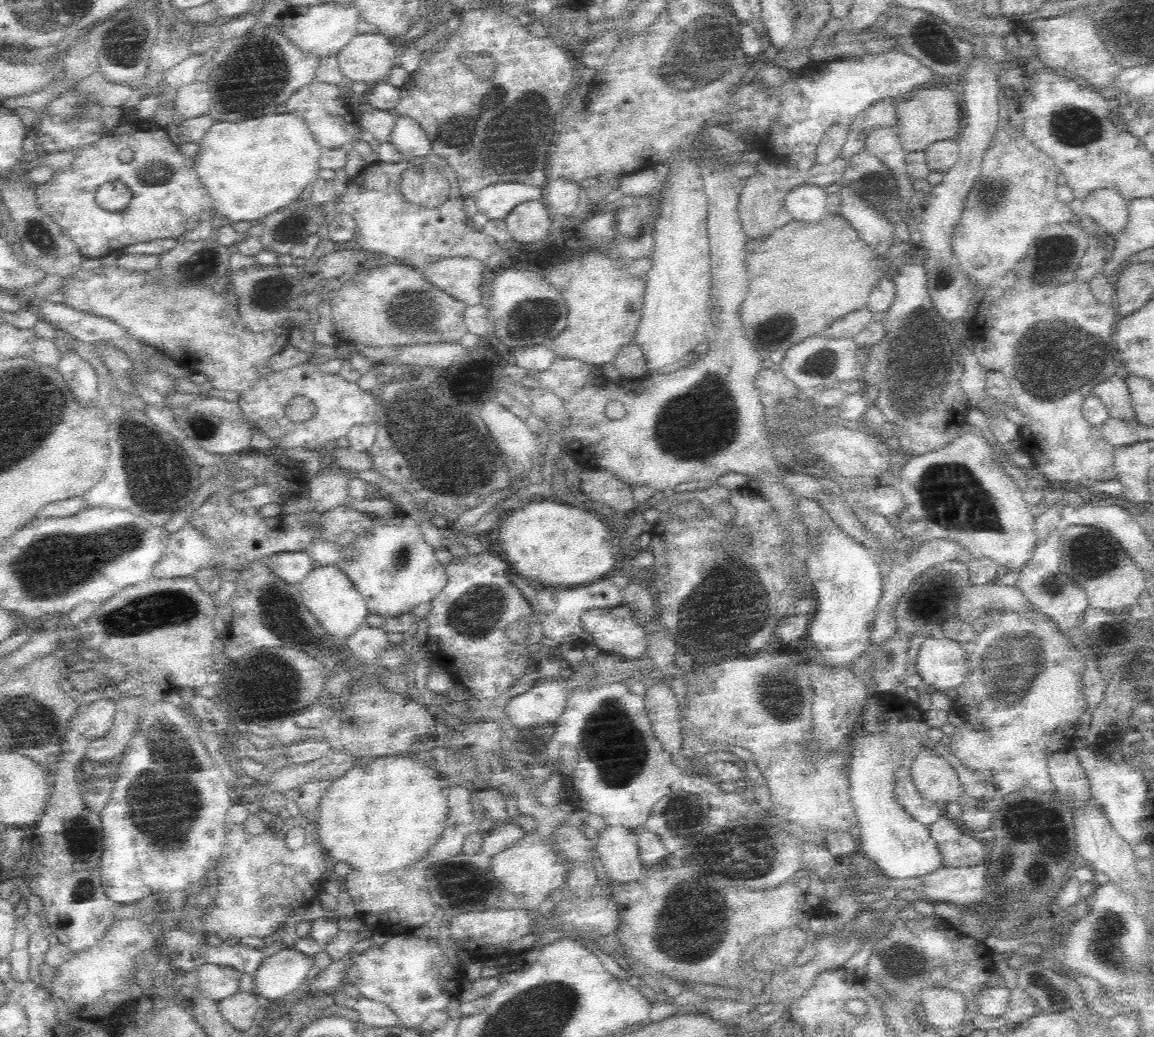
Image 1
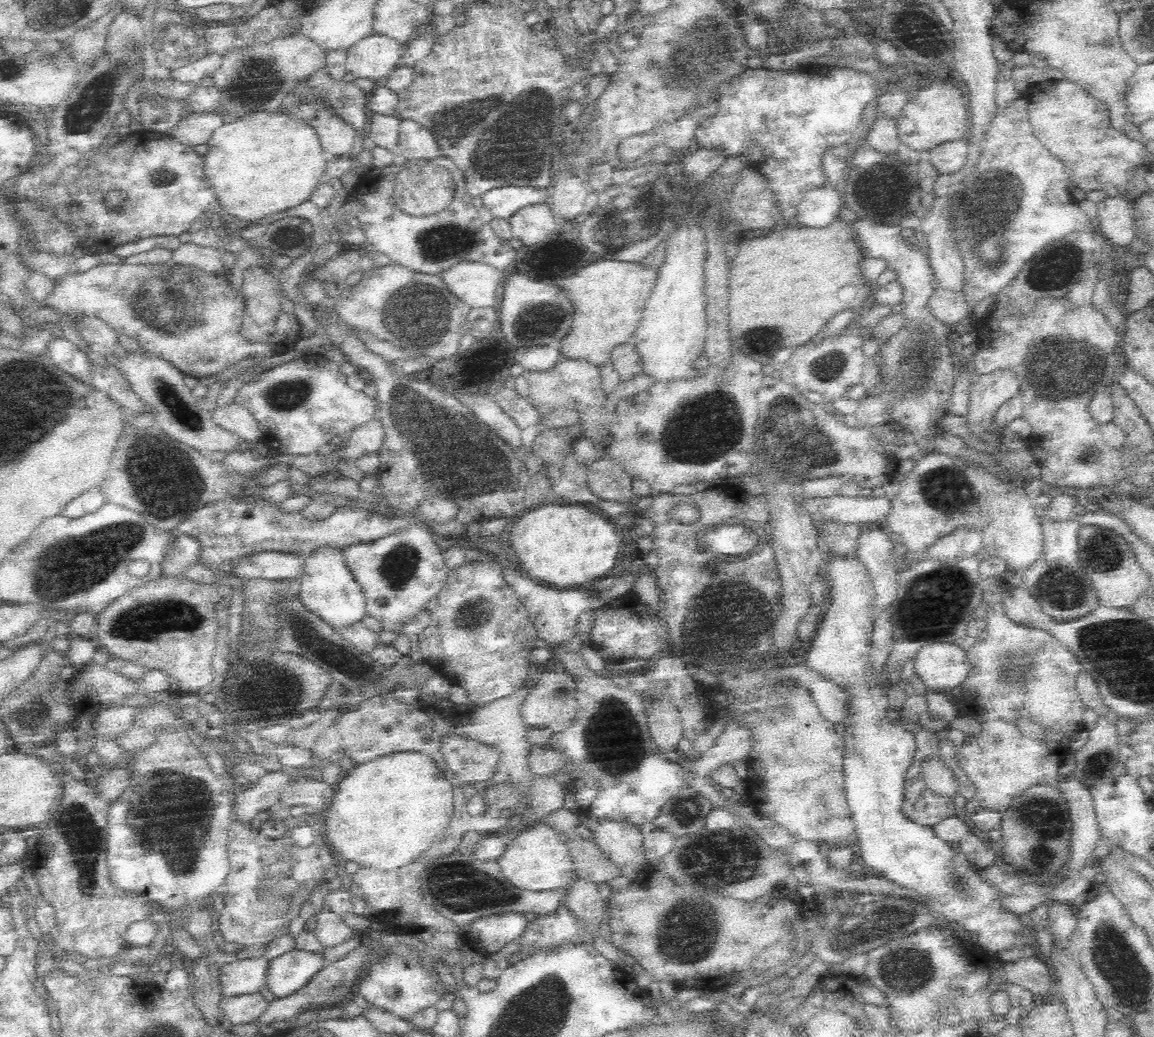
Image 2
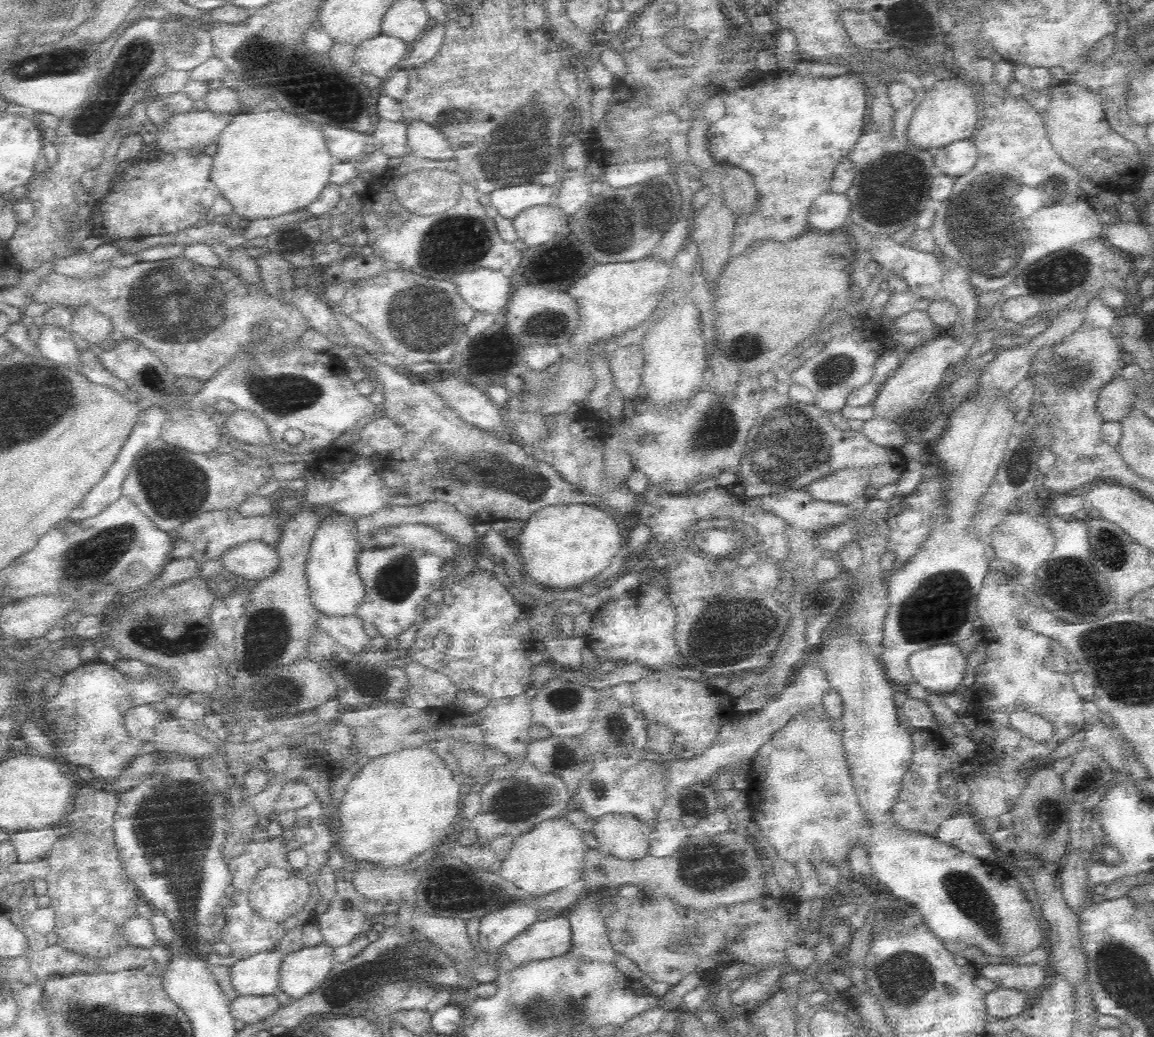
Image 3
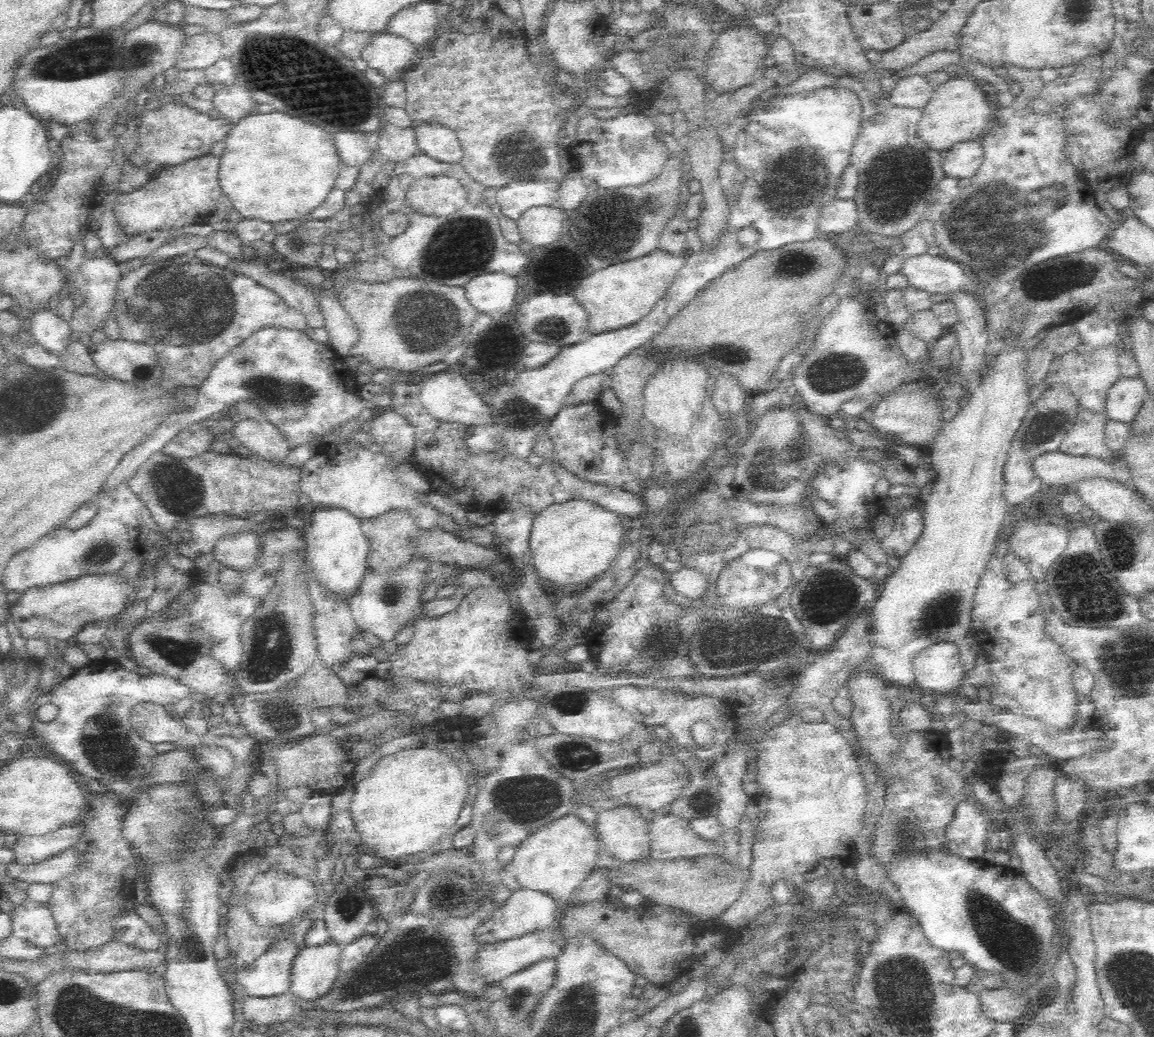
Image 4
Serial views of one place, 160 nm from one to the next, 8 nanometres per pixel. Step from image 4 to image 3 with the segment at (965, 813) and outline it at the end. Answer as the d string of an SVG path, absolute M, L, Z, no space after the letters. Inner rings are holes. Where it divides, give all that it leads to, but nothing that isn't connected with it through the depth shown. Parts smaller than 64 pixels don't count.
M965 810L952 818L948 818L938 826L936 832L938 840L946 842L964 853L969 853L976 858L986 860L986 863L992 863L996 854L992 852L996 846L994 843L984 837L984 834L978 829L974 817Z

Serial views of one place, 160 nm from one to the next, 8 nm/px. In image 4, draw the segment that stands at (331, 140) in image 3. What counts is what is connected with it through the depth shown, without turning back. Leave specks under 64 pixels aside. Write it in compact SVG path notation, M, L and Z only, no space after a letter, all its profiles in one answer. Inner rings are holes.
M344 130L336 134L336 148L341 166L360 167L370 160L377 151L378 131L352 132Z

